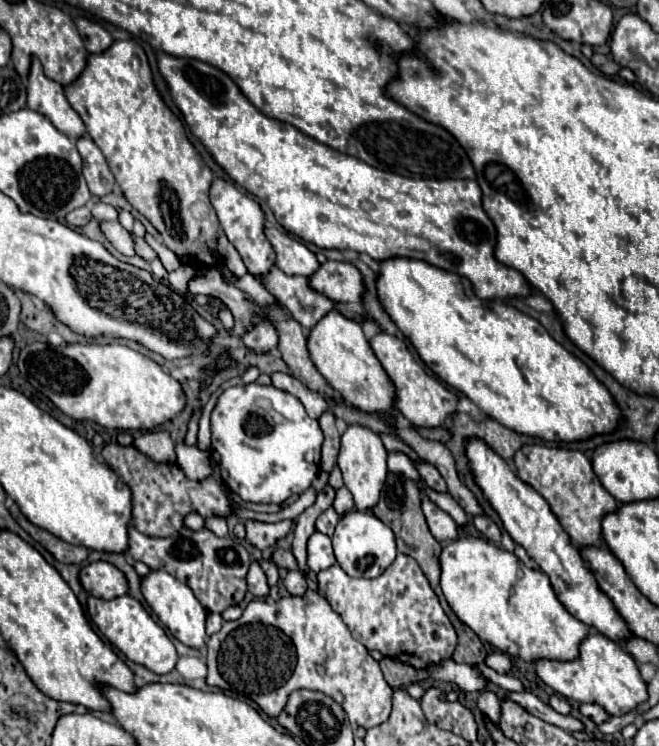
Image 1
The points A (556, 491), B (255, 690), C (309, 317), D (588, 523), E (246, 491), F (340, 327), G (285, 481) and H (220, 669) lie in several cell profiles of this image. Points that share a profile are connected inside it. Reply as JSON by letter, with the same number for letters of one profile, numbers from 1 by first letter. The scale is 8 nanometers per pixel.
{"A":1,"B":2,"C":3,"D":1,"E":4,"F":5,"G":4,"H":2}

